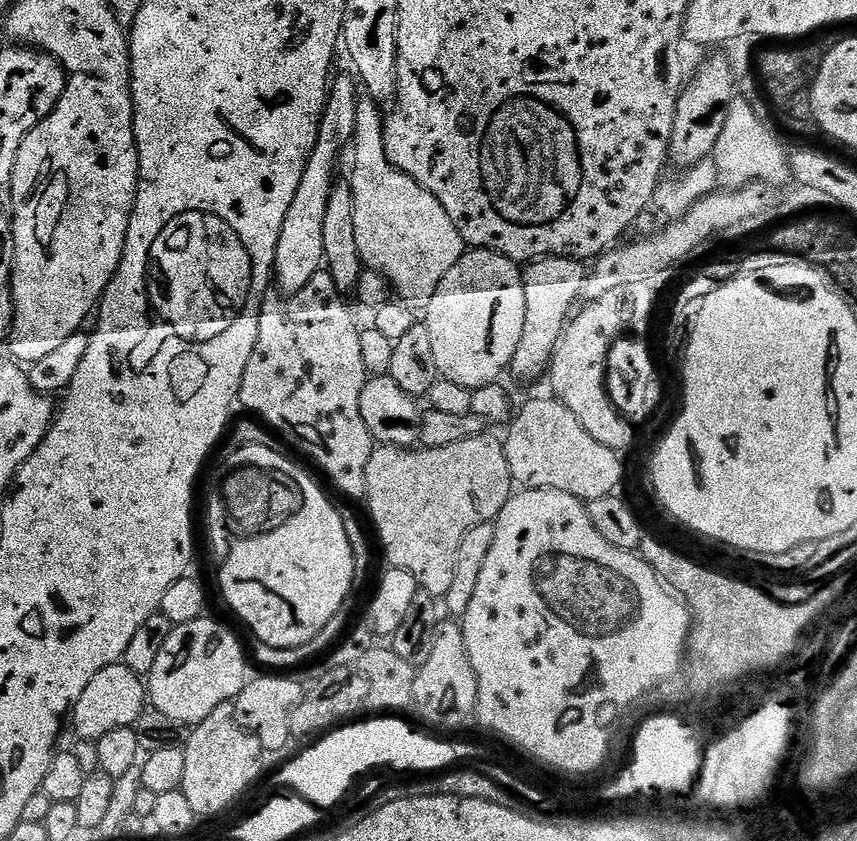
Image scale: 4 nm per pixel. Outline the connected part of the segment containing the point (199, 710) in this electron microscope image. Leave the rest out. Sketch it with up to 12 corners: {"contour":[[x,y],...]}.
{"contour":[[218,621],[175,625],[146,677],[151,707],[198,725],[250,676]]}

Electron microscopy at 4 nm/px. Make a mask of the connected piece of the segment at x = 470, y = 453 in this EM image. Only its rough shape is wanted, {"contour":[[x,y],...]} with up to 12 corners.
{"contour":[[503,443],[376,446],[387,567],[444,597],[458,546],[514,494]]}

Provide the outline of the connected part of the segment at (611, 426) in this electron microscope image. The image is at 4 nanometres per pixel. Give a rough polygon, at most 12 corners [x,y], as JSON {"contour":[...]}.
{"contour":[[651,283],[587,301],[564,325],[551,395],[621,454],[637,429],[605,384],[609,340],[657,307]]}

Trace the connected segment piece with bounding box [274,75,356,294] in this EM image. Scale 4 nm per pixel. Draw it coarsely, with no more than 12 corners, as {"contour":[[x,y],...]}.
{"contour":[[331,81],[320,137],[282,222],[274,280],[302,290],[325,263],[322,224],[356,82]]}

